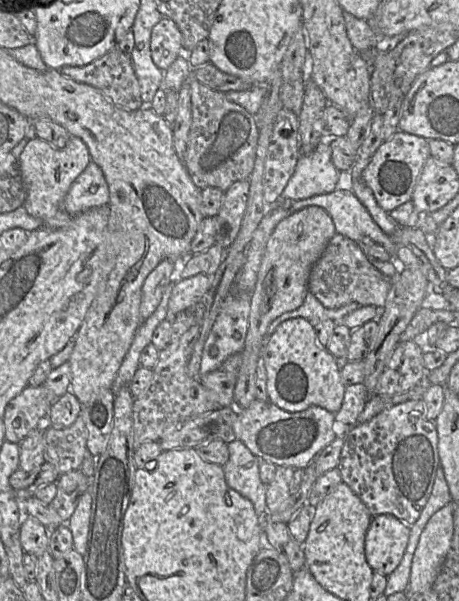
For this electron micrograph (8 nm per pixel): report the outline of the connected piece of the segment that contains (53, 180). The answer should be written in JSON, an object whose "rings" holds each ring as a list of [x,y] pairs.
{"rings":[[[72,136],[64,149],[56,149],[40,138],[28,141],[18,158],[26,189],[23,207],[31,216],[43,221],[44,227],[42,228],[60,229],[72,222],[73,216],[63,209],[63,202],[73,182],[91,161],[87,145],[79,137]]]}

